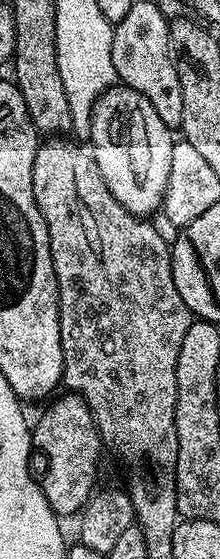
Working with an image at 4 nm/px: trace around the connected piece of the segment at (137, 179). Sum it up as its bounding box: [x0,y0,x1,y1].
[89,83,176,218]

